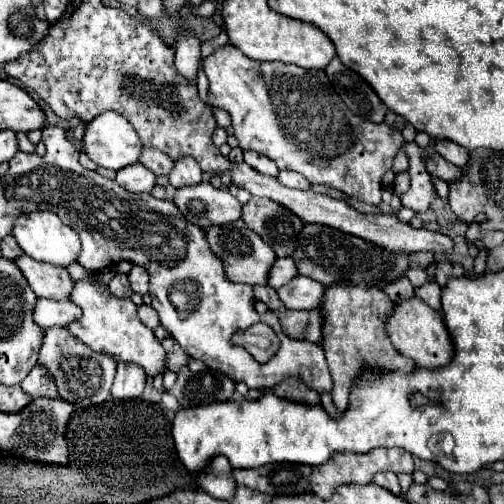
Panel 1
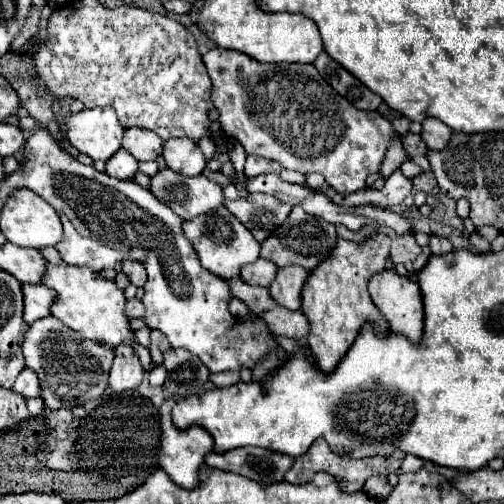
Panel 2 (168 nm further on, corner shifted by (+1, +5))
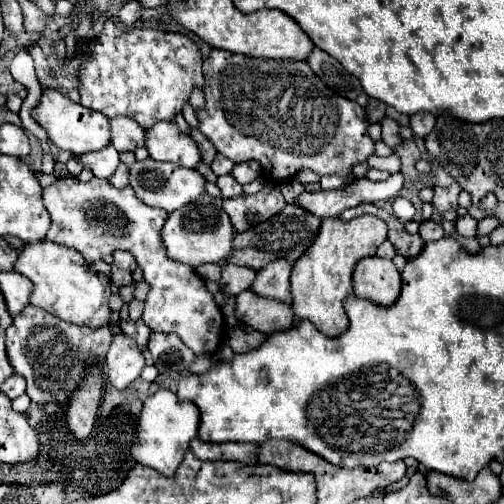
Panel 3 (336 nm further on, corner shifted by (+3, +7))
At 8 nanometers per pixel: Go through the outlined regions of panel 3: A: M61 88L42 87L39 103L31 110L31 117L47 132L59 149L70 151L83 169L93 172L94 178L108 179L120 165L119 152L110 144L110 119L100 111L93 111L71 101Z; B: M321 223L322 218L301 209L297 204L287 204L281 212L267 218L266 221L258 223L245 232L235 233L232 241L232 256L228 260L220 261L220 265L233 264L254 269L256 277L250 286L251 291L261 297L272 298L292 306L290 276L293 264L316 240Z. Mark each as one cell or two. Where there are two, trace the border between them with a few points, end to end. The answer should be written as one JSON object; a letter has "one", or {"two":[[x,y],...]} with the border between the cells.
{"A":{"two":[[110,144],[95,151],[74,154]]},"B":{"two":[[292,264],[284,258],[276,258],[255,271]]}}

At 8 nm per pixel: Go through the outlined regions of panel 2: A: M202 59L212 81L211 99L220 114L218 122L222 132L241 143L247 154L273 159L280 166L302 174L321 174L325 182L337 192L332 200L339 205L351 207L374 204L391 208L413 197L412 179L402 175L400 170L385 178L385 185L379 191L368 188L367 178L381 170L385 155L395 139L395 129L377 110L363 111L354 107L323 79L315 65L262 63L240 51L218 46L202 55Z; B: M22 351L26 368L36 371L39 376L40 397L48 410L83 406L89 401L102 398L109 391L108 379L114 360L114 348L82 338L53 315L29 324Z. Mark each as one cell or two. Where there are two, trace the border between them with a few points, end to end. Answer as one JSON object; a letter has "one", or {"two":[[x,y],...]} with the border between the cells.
{"A":{"two":[[367,188],[352,192],[337,194]]},"B":"one"}

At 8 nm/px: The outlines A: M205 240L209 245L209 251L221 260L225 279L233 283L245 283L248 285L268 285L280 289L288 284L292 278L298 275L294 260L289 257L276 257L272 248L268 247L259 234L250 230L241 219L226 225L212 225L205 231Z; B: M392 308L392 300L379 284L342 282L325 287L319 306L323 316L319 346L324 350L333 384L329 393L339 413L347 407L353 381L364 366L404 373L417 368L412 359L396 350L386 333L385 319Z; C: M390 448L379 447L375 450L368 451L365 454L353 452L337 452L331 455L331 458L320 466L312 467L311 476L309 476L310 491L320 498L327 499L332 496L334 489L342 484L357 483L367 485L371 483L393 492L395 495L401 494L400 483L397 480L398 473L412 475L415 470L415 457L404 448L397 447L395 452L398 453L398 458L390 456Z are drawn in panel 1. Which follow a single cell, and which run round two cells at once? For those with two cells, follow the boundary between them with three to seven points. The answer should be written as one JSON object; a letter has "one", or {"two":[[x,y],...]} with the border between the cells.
{"A":{"two":[[277,257],[267,271],[267,284]]},"B":"one","C":{"two":[[397,474],[391,470],[379,471],[373,476],[373,482]]}}

